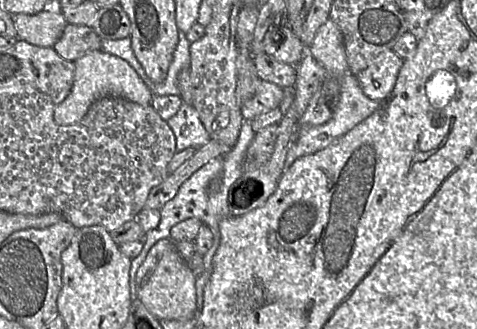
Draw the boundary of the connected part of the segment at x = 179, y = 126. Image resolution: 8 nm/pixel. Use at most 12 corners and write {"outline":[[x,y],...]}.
{"outline":[[192,104],[166,122],[177,151],[211,139]]}

